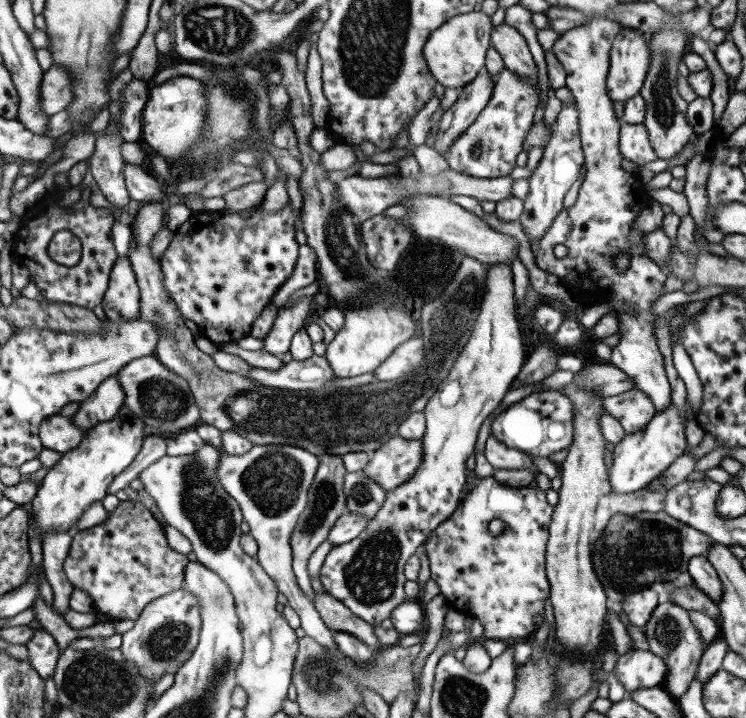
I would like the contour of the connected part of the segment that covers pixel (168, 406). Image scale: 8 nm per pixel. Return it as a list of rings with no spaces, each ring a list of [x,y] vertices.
[[[154,355],[130,360],[115,375],[124,394],[124,405],[143,420],[148,433],[167,438],[201,424],[198,406],[185,380],[167,370]]]

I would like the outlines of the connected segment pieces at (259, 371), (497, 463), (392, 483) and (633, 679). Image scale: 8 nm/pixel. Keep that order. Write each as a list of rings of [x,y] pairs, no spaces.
[[[313,355],[305,360],[291,359],[275,370],[252,367],[245,376],[253,383],[266,387],[316,391],[328,386],[327,384],[334,378],[334,372],[322,356]]]
[[[489,434],[484,443],[484,457],[496,469],[519,470],[520,468],[534,468],[533,462],[520,450],[509,448]]]
[[[396,434],[387,439],[383,444],[380,444],[377,450],[371,452],[368,463],[361,471],[373,480],[373,482],[383,487],[386,492],[391,491],[410,480],[414,472],[418,470],[423,455],[424,448],[422,447],[421,439],[404,439]]]
[[[629,649],[618,655],[611,671],[623,685],[625,694],[638,688],[657,687],[663,684],[668,671],[665,661],[648,650]]]

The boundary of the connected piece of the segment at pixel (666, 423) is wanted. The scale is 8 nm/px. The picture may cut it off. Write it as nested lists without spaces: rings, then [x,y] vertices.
[[[670,402],[664,411],[654,413],[642,429],[626,434],[617,444],[611,444],[613,463],[608,469],[608,479],[613,492],[629,494],[640,491],[665,472],[688,447],[683,435],[683,422],[685,417]]]

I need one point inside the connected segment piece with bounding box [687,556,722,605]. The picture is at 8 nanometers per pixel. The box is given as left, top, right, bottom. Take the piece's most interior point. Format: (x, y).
(704, 577)

